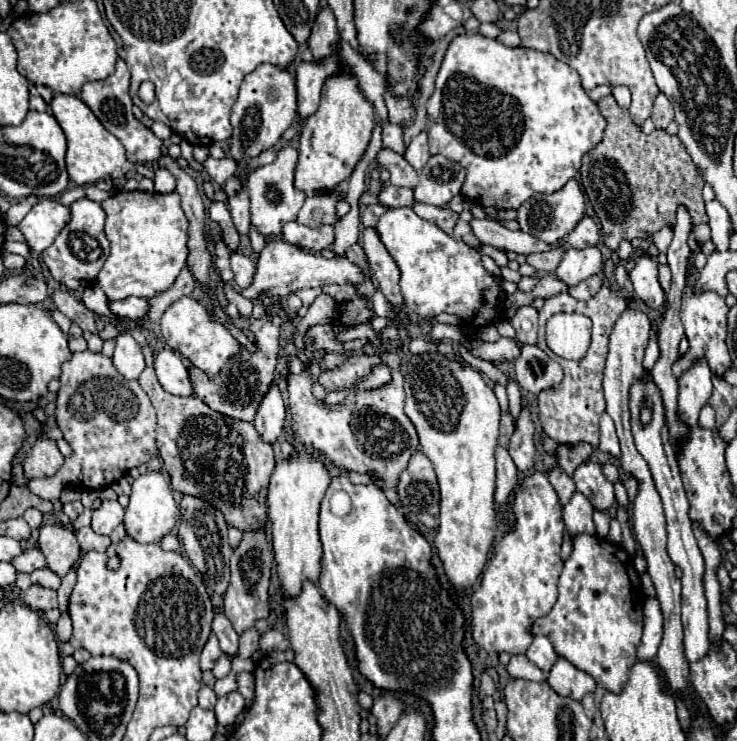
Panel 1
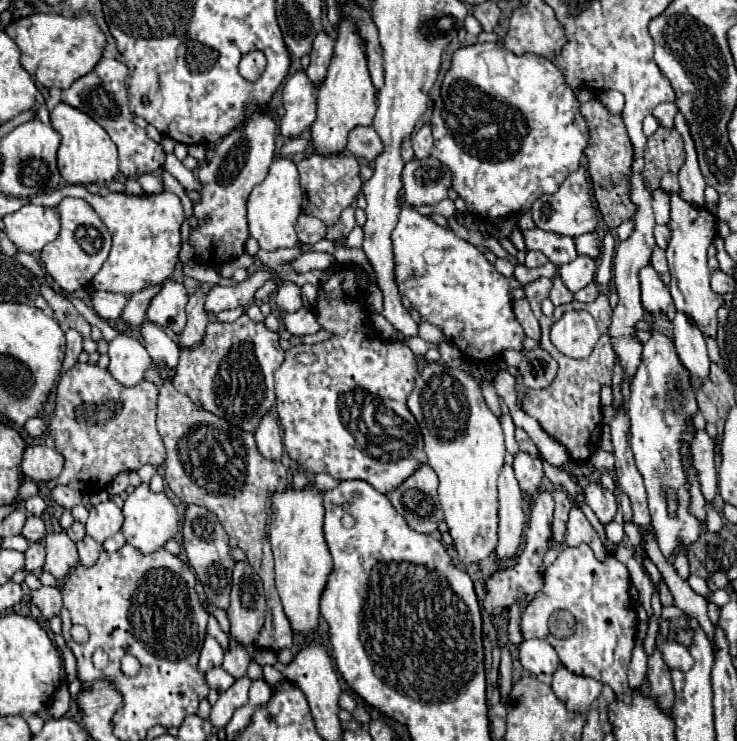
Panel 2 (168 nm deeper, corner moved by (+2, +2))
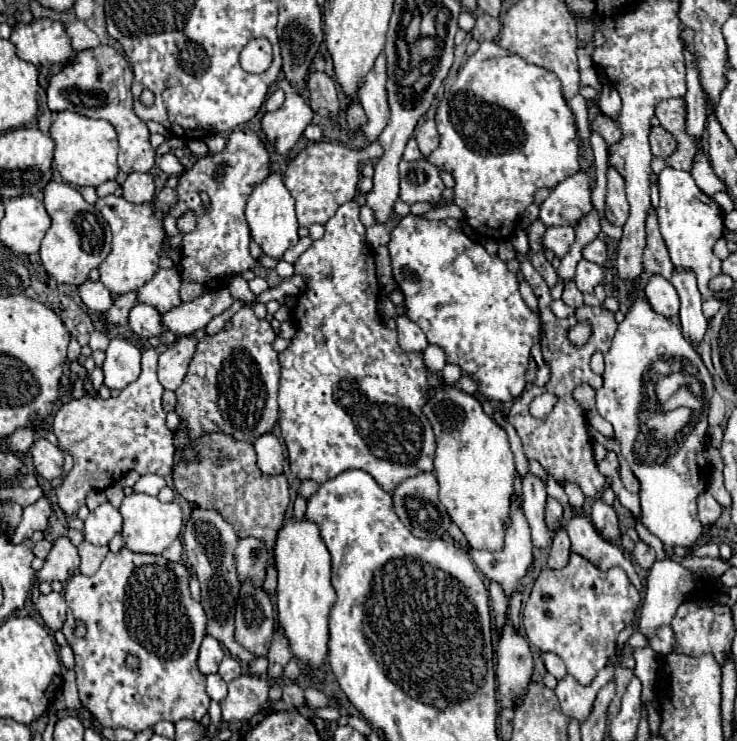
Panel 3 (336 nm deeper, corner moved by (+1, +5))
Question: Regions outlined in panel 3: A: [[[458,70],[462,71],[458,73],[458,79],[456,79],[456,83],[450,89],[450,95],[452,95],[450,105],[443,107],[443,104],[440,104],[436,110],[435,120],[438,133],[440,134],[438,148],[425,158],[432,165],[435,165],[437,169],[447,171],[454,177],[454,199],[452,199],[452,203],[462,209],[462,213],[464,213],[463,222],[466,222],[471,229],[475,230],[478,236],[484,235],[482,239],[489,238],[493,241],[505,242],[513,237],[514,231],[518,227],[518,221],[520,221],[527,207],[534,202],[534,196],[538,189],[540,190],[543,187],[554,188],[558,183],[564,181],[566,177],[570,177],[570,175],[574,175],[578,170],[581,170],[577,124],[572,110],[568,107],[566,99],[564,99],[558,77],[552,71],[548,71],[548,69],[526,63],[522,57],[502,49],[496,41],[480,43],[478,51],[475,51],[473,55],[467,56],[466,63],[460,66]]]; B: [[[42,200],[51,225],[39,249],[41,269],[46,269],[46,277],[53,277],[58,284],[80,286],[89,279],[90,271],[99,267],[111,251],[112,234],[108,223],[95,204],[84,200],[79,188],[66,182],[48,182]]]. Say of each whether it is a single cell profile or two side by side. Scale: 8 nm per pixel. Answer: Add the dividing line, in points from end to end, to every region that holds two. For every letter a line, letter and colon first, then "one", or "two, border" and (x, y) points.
A: one
B: one

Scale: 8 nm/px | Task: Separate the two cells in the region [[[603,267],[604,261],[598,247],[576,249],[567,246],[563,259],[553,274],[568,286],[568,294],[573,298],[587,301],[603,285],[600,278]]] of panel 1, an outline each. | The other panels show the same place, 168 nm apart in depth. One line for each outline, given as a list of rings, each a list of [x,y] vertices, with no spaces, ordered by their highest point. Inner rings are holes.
[[[567,246],[563,259],[553,274],[568,287],[571,287],[590,276],[600,275],[603,267],[604,261],[598,247],[588,246],[576,249]]]
[[[593,275],[583,280],[583,282],[577,283],[575,286],[568,287],[568,294],[579,301],[590,300],[597,291],[600,290],[602,278],[600,275]]]

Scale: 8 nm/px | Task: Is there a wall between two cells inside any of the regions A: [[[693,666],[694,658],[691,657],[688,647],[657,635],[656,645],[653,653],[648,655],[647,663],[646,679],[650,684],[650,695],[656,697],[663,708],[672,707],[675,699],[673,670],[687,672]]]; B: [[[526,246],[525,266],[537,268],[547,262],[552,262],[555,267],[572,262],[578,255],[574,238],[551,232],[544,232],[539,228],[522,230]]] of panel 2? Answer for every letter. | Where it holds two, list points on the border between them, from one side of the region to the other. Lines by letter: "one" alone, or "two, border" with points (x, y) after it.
A: two, border (655, 646), (660, 651), (662, 659), (672, 670)
B: two, border (527, 251), (541, 251), (550, 260)

